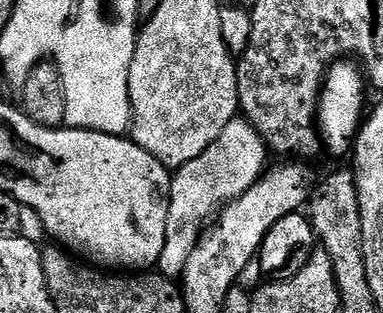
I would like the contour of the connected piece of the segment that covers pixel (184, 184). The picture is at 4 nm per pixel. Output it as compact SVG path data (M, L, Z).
M237 119L226 123L222 135L218 135L218 139L198 155L198 159L190 159L190 163L171 174L166 242L159 257L159 272L169 279L179 278L185 269L186 259L197 247L210 222L228 202L244 194L264 174L269 164L268 157L270 150L262 135L258 135L249 121Z

